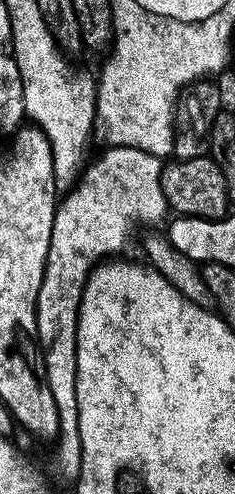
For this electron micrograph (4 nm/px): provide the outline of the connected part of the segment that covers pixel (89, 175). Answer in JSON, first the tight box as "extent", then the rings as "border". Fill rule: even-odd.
{"extent":[35,146,169,476],"border":[[[113,146],[102,151],[104,154],[80,173],[70,192],[62,195],[56,205],[53,216],[53,228],[49,240],[49,252],[45,272],[41,280],[41,288],[35,305],[37,316],[37,332],[39,348],[43,355],[43,364],[47,367],[47,383],[53,392],[58,392],[57,412],[59,413],[59,437],[55,450],[55,458],[59,466],[70,476],[78,475],[81,468],[81,436],[79,432],[79,409],[77,408],[77,320],[83,289],[88,276],[100,262],[110,259],[127,242],[131,234],[131,225],[140,222],[143,226],[151,226],[169,214],[165,200],[165,192],[161,188],[161,176],[165,165],[164,159],[153,156],[149,152],[141,152],[141,148],[125,148]]]}

